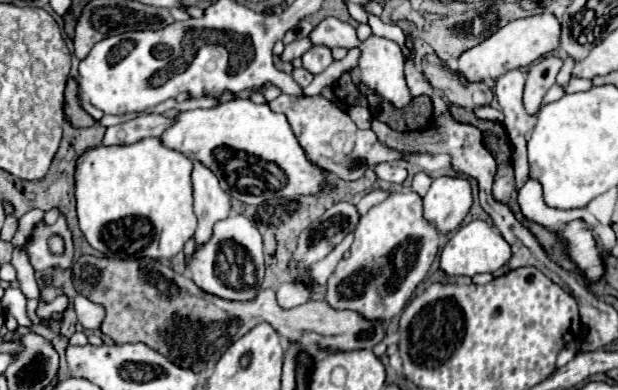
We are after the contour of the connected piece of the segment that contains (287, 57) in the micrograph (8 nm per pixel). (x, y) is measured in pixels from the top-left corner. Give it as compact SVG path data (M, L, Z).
M309 36L299 38L299 40L295 40L295 42L291 42L291 44L285 46L285 52L281 54L281 60L283 60L283 62L291 62L293 58L301 58L311 46L313 46L313 44L311 44Z

